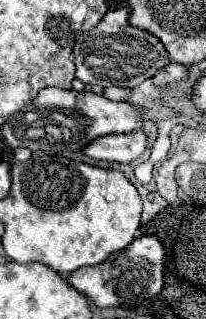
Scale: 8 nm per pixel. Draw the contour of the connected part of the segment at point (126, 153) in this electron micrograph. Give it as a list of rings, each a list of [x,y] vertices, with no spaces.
[[[135,130],[131,134],[109,134],[95,138],[81,152],[95,160],[107,162],[131,162],[145,152],[147,136],[143,130]]]

